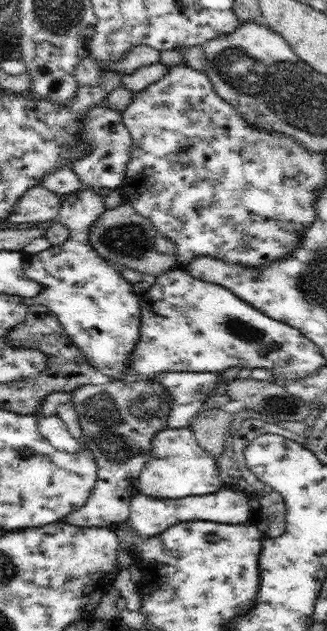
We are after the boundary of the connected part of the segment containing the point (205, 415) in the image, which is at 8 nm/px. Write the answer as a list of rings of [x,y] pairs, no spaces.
[[[219,408],[203,410],[191,420],[191,429],[198,444],[210,456],[217,458],[225,449],[225,437],[231,425],[233,416]]]

